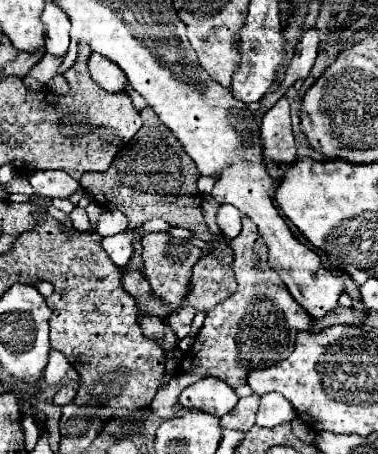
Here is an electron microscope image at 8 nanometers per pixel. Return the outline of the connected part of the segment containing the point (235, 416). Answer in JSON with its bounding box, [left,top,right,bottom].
[221,394,261,432]

